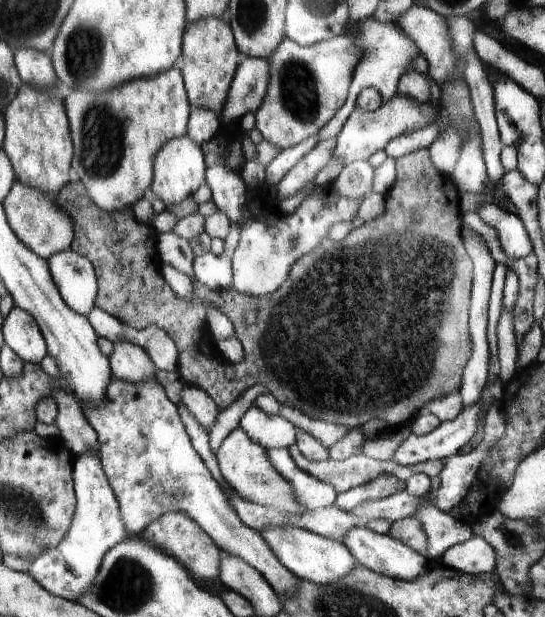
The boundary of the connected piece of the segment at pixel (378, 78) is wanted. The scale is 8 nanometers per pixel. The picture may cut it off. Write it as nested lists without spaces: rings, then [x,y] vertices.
[[[375,18],[365,19],[357,24],[359,24],[359,30],[352,35],[350,34],[350,37],[354,38],[356,45],[362,50],[362,57],[354,72],[350,94],[338,114],[318,132],[319,140],[338,136],[348,119],[347,116],[356,107],[359,93],[363,89],[375,87],[380,92],[383,103],[388,103],[392,98],[395,98],[399,94],[398,86],[402,74],[407,72],[411,59],[419,53],[416,44],[395,24],[381,23]]]

